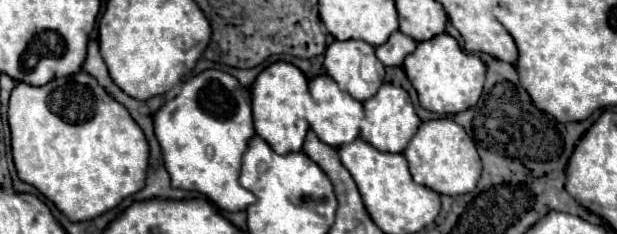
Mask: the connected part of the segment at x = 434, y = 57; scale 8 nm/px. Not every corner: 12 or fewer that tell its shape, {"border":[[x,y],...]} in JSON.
{"border":[[448,33],[420,41],[404,71],[420,105],[476,105],[486,65]]}

